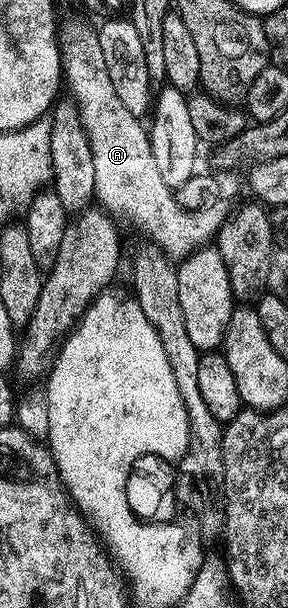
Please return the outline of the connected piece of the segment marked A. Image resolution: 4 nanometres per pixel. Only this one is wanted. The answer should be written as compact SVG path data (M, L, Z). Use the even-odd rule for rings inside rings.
M68 19L58 27L58 63L62 68L62 79L69 91L71 102L75 103L80 114L80 123L84 126L86 137L90 141L90 153L94 157L94 189L95 202L112 216L113 220L125 219L136 231L149 235L154 242L160 243L165 256L179 261L192 254L198 245L215 240L220 227L230 215L221 205L203 207L197 211L187 211L178 205L173 188L162 181L162 173L158 173L158 165L152 156L152 140L147 126L142 124L141 116L130 113L126 105L122 105L122 97L114 89L114 81L110 81L110 69L106 65L106 56L102 54L100 37L95 26L83 23L80 19Z

